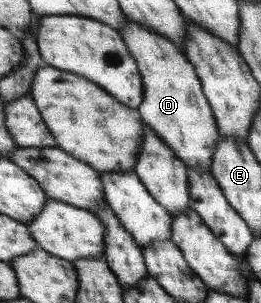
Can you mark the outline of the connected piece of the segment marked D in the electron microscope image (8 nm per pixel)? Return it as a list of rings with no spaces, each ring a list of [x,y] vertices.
[[[126,17],[124,29],[119,31],[138,65],[143,85],[143,100],[138,112],[143,124],[166,143],[188,169],[210,173],[212,157],[220,136],[213,110],[202,92],[202,84],[194,66],[168,39],[153,33]]]

